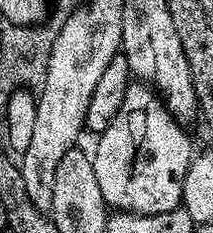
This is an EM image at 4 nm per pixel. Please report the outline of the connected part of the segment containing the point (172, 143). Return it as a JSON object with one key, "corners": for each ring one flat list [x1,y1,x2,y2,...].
{"corners":[[143,83,129,84,122,107,118,107,114,119,110,119,110,127,95,138,96,153,91,154,94,175,102,190,105,206,122,213,142,215,162,215,181,208,186,171,194,156,192,141,184,129,187,128,172,116,155,89]]}

